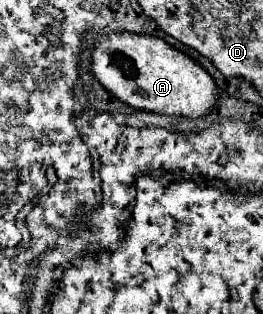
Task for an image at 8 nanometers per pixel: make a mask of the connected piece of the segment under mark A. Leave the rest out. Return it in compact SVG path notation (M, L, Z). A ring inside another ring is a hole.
M134 33L102 35L92 53L92 71L96 79L126 105L182 117L206 117L218 103L218 87L208 71L182 51L170 47L164 39Z

